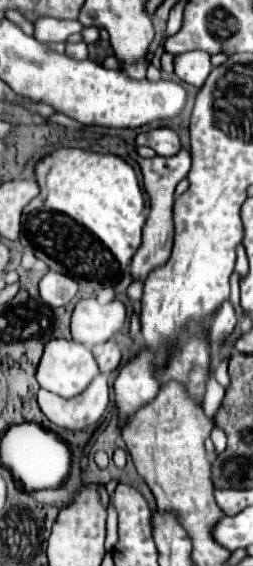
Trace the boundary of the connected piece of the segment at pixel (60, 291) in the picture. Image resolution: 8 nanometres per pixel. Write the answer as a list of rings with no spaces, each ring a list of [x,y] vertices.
[[[48,272],[40,280],[40,296],[50,306],[68,304],[76,296],[76,292],[78,292],[76,280],[72,280],[70,276],[58,274],[58,272]]]

